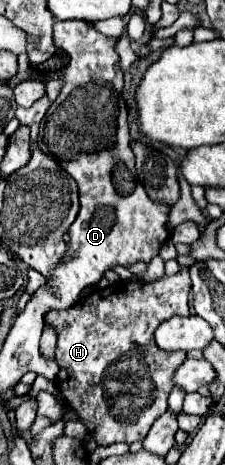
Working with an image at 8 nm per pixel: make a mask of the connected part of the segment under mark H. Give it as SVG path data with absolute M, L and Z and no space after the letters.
M181 267L173 277L161 277L159 281L119 281L107 289L97 289L87 297L79 299L65 311L45 313L45 325L53 327L59 335L57 341L57 387L67 405L79 413L87 431L95 437L97 445L111 445L123 441L127 445L143 441L153 421L167 411L167 397L173 389L171 373L179 363L185 361L185 353L167 353L157 347L153 333L159 323L175 317L189 315L189 293L191 277L189 269Z

